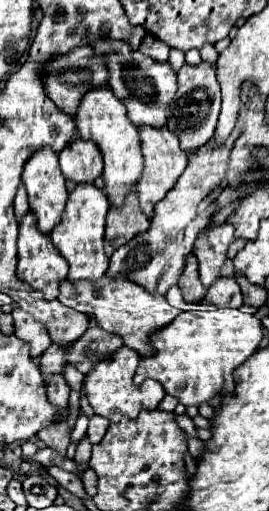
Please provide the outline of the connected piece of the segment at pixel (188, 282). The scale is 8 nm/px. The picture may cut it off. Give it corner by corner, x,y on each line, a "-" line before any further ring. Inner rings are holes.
189,254
187,260
185,260
185,270
183,270
183,274
179,276
179,282
177,282
177,286
183,292
185,302
201,302
203,300
205,286
201,284
197,270
199,270
197,268
197,258
193,254

